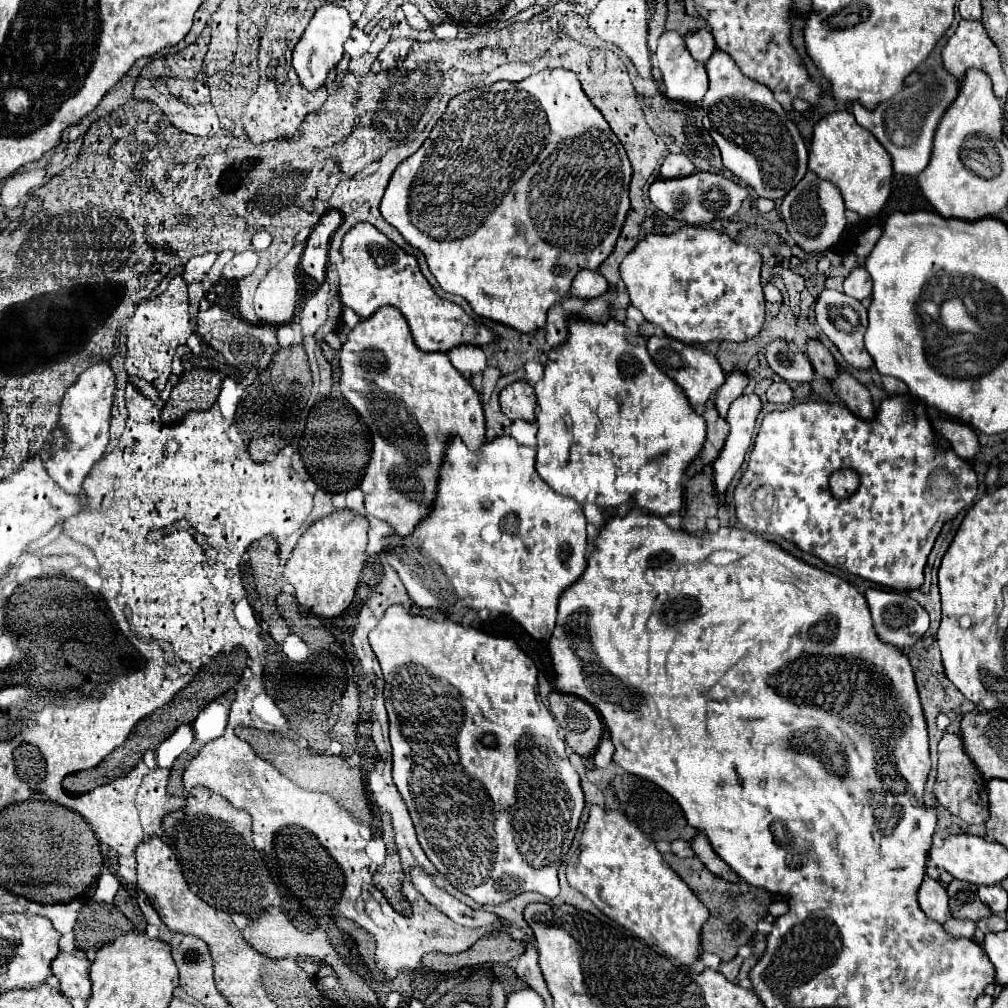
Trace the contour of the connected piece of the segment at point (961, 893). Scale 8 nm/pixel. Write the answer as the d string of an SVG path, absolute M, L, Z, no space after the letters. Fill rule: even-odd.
M953 879L947 887L947 893L949 893L949 907L951 907L953 917L959 917L959 919L965 917L971 921L979 921L981 917L991 915L991 911L977 897L977 885Z

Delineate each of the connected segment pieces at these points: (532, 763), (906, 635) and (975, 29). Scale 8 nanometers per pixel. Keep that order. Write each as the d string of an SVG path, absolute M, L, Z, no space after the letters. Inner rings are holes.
M393 605L385 611L379 625L369 633L369 643L381 663L385 677L385 707L389 713L389 737L393 747L393 781L411 813L411 819L417 829L417 839L429 861L437 867L437 871L443 877L451 881L455 889L469 895L479 905L499 905L503 901L517 897L523 891L537 891L549 899L555 899L559 895L557 869L571 847L585 799L579 785L579 775L569 763L567 745L559 737L555 717L549 713L549 709L537 693L535 663L519 649L519 645L513 639L493 637L473 627L467 629L451 619L431 621L423 615L409 615L403 605Z
M867 589L865 599L867 599L869 611L871 611L875 633L883 643L889 643L889 645L899 647L899 649L911 647L929 629L927 611L917 601L913 601L909 595L893 593L893 591L881 591L881 589Z
M961 21L941 51L943 65L955 77L965 77L967 69L999 73L999 51L989 39L985 27L973 21Z

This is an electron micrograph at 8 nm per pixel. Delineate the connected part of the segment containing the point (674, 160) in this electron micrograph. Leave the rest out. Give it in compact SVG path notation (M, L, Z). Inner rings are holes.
M667 155L661 169L663 179L675 179L675 177L687 177L689 173L695 173L695 165L687 155Z

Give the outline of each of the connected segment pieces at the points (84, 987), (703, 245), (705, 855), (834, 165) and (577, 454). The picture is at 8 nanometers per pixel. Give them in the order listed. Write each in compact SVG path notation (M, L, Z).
M83 951L59 953L51 963L53 975L59 979L59 991L67 999L89 999L91 981L89 981L89 959Z
M681 227L673 235L647 235L621 263L621 279L631 297L631 305L635 305L649 323L659 325L665 335L685 345L707 343L713 339L739 343L759 335L765 319L765 297L759 273L761 255L757 249L751 245L739 245L725 233L701 227Z
M699 833L691 845L695 845L695 855L699 857L699 861L717 877L729 881L729 883L735 883L739 877L733 869L729 869L729 865L725 865L725 861L721 861L721 857L717 857L717 853L713 851L713 847L709 845L707 837L703 833Z
M837 111L823 117L813 131L809 151L809 171L821 179L835 183L843 195L845 207L861 217L875 217L883 209L891 194L893 167L891 155L873 137L871 131L861 127L849 111Z
M579 317L569 319L567 341L553 347L547 353L543 379L539 383L535 383L535 395L537 395L537 403L539 403L539 413L537 413L537 427L539 427L539 431L537 431L537 473L557 493L569 495L579 503L589 501L589 503L597 503L599 507L617 507L625 501L633 501L637 507L647 509L653 515L665 517L669 513L683 509L683 473L685 473L687 465L701 451L701 445L705 441L705 419L691 409L683 389L653 363L653 359L647 353L647 341L637 331L633 331L633 341L627 339L629 335L631 335L629 329L615 319L609 319L603 325L591 323L591 321L585 321Z

